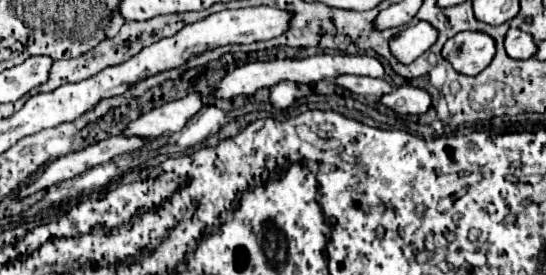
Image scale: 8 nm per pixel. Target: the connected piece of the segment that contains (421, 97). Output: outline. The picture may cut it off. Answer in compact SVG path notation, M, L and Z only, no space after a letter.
M404 84L392 94L382 96L382 104L392 108L396 114L424 114L432 106L432 98L426 90Z

